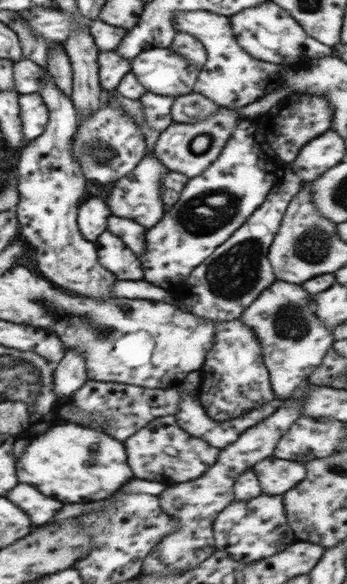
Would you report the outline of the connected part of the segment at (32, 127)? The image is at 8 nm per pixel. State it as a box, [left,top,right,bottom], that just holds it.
[18,93,49,143]

